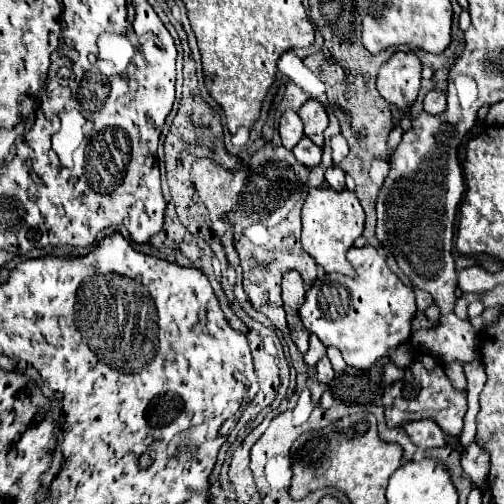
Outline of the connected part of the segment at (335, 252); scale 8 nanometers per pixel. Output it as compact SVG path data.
M326 186L308 190L308 198L302 208L302 248L326 272L340 272L340 274L352 272L350 262L346 260L346 252L352 248L354 240L362 236L362 230L364 230L364 210L354 192L350 190L336 192Z

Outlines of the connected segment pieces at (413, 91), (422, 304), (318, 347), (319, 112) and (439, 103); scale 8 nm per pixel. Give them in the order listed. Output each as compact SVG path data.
M396 52L378 72L376 88L390 104L406 110L418 96L422 62L412 52Z
M414 288L414 292L416 294L416 305L419 312L425 312L428 306L434 304L434 300L432 300L432 296L428 292L422 292L418 288Z
M310 334L310 348L308 348L308 352L304 354L304 362L306 362L308 366L316 366L316 362L318 362L324 354L326 354L326 346L318 340L318 336Z
M308 100L300 110L298 116L304 122L304 134L316 144L324 146L324 130L328 126L328 116L324 106L318 100Z
M432 90L424 96L424 110L428 114L440 114L446 108L446 94L440 90Z

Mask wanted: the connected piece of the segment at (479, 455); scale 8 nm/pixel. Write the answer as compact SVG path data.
M472 442L472 446L468 446L464 456L462 456L462 468L470 476L470 480L476 488L484 488L486 476L490 470L488 452L484 448L480 448L476 442Z

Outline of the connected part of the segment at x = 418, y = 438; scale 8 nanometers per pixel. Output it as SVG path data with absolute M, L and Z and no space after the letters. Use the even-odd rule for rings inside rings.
M416 420L404 426L408 436L412 438L412 442L426 450L426 448L438 448L444 446L444 432L442 428L438 428L438 424L434 424L434 420Z

